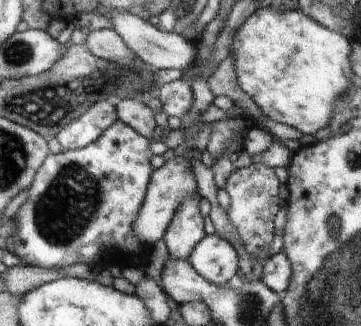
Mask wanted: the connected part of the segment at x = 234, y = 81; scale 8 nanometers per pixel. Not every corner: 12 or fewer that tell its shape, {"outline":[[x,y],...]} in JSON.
{"outline":[[234,55],[220,61],[208,87],[216,97],[226,95],[236,106],[251,110],[257,122],[260,107],[240,88]]}

